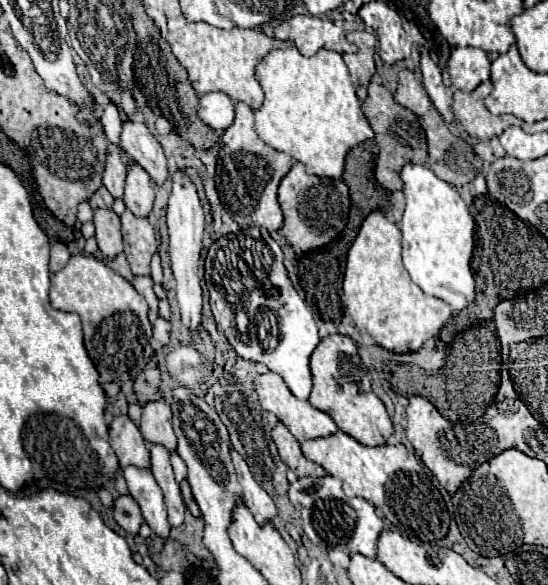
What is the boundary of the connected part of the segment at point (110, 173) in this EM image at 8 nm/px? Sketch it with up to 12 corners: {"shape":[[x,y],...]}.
{"shape":[[115,145],[107,151],[103,183],[115,199],[123,199],[127,169]]}

